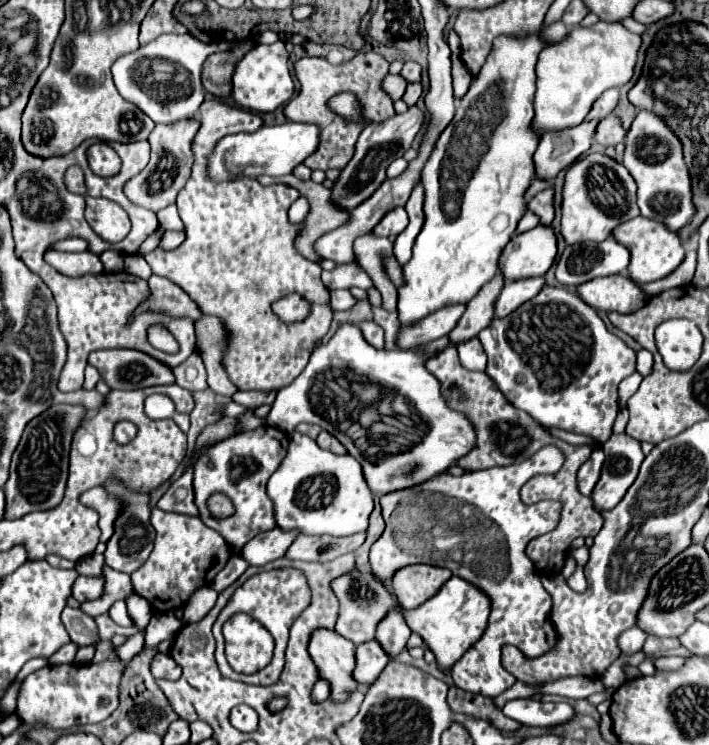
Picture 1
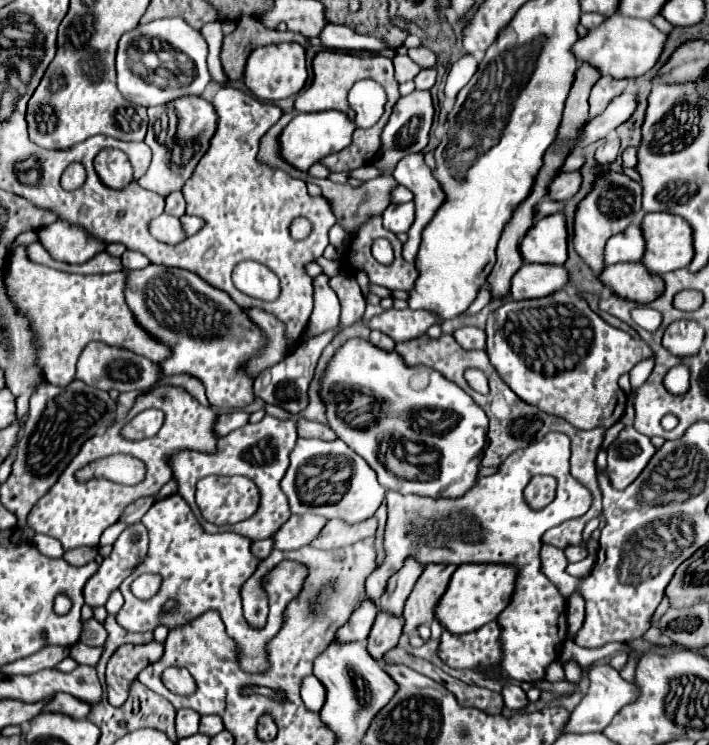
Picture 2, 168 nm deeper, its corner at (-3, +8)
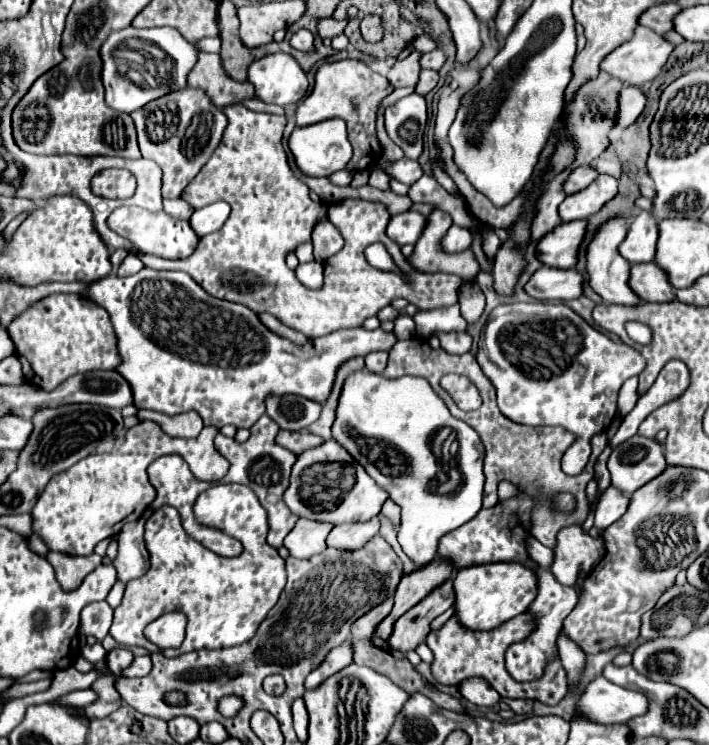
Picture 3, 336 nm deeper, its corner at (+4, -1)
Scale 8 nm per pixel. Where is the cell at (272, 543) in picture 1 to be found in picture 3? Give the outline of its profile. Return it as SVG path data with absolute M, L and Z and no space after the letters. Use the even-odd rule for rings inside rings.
M299 519L295 529L285 537L285 547L293 557L307 559L311 555L323 553L327 549L327 535L331 533L335 525L323 523L323 521L311 521L311 519Z

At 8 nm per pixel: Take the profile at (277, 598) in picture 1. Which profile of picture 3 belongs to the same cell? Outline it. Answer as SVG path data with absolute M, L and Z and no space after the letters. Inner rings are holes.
M237 483L214 485L209 491L199 495L199 499L195 503L195 517L199 523L217 527L217 529L225 531L227 535L238 539L243 546L242 553L233 559L215 555L213 551L209 551L207 547L203 547L201 543L197 543L195 539L191 539L185 533L177 509L173 509L169 505L163 505L161 509L157 509L157 515L151 515L145 523L145 545L151 555L149 573L127 583L125 597L123 597L121 605L115 609L115 619L113 619L109 633L117 643L121 643L125 647L143 647L149 653L157 653L159 647L143 635L143 629L147 627L147 623L155 621L157 617L161 617L165 613L181 611L187 617L185 641L179 649L165 649L163 651L165 657L179 657L183 653L197 651L197 649L233 647L233 645L239 645L239 643L251 639L255 635L257 627L261 625L261 621L265 619L265 615L269 613L269 609L276 605L287 582L285 561L279 557L277 549L267 543L269 530L267 512L261 507L255 493L249 487Z

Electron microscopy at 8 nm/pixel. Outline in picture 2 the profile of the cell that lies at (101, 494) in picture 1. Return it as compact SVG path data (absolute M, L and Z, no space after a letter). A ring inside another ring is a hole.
M150 496L150 498L138 498L138 500L134 500L124 512L122 512L122 518L118 518L120 522L126 522L126 524L134 524L134 522L138 522L142 516L144 516L144 512L150 508L154 504L154 498Z

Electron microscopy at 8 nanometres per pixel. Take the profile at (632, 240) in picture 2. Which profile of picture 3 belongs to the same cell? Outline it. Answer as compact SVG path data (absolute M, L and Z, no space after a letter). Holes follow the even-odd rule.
M641 211L629 225L627 237L621 243L621 255L629 263L649 263L655 259L655 243L659 233L659 221L649 213Z

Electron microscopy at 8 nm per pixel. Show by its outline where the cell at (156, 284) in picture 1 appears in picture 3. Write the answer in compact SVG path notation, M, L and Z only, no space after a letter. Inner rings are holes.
M143 267L139 273L129 277L109 275L91 283L89 291L81 293L81 297L99 303L99 307L109 311L121 357L115 371L131 385L137 407L153 409L165 415L197 411L205 425L213 425L217 429L225 425L249 429L265 413L265 399L269 395L299 395L315 403L325 403L331 395L337 369L345 361L351 357L365 357L371 351L389 351L397 341L393 333L385 333L383 329L367 331L363 327L355 327L307 339L303 345L297 345L271 333L259 321L259 315L249 307L211 297L183 271L155 271Z

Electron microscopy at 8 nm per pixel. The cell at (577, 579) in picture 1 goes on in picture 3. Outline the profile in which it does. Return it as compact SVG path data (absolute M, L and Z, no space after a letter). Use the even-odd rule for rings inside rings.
M569 525L559 531L557 545L553 549L553 563L549 571L561 585L575 585L581 573L593 571L605 554L603 531L599 537L591 537L583 525Z

